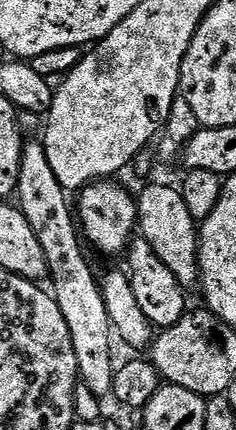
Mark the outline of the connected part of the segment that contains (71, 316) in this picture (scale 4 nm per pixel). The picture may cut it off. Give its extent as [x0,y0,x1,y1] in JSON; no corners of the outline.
[17,142,117,399]

